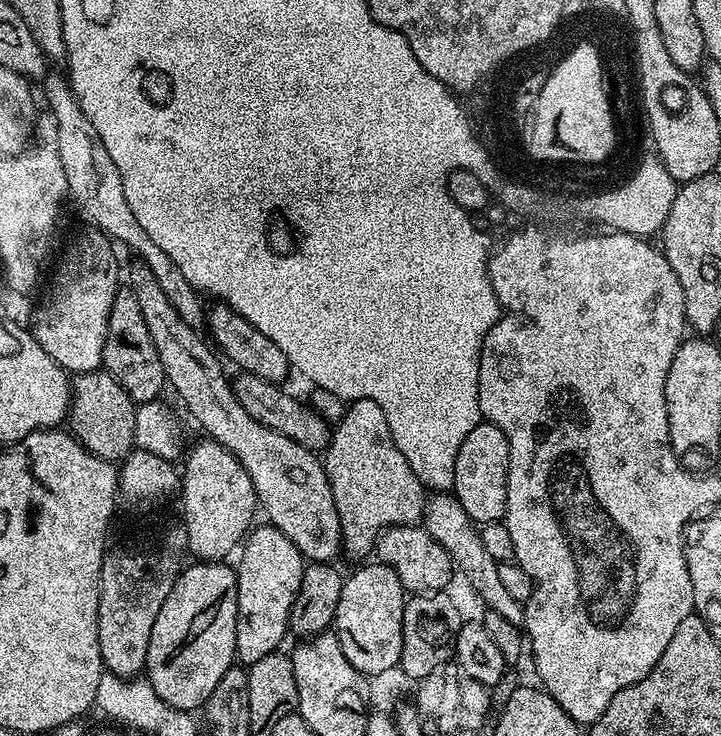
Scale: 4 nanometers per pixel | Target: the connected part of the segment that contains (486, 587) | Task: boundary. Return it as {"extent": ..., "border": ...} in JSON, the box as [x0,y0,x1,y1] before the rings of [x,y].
{"extent":[422,493,524,627],"border":[[[433,493],[427,497],[422,517],[423,527],[430,533],[447,553],[450,554],[453,565],[457,571],[462,572],[471,588],[478,594],[479,598],[486,604],[485,609],[502,615],[502,618],[513,623],[516,627],[523,627],[524,607],[522,604],[507,593],[502,581],[499,580],[499,563],[486,552],[484,544],[462,506],[457,502],[455,495],[451,493]]]}

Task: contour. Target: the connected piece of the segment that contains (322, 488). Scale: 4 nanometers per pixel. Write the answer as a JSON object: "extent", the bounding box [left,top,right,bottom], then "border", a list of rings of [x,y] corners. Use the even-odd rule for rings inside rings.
{"extent":[130,262,342,561],"border":[[[143,262],[133,266],[130,287],[138,298],[138,306],[142,306],[142,318],[146,318],[146,330],[150,330],[150,338],[154,338],[154,350],[158,350],[158,358],[162,358],[167,387],[180,395],[189,414],[204,427],[203,435],[230,450],[246,474],[250,474],[259,507],[268,511],[267,523],[282,530],[282,534],[298,546],[305,561],[335,561],[335,556],[339,557],[342,552],[340,523],[321,457],[280,432],[254,422],[254,418],[242,410],[242,402],[238,402],[234,394],[229,373],[224,373],[221,357],[201,333],[182,322],[178,311],[155,281],[154,274]]]}

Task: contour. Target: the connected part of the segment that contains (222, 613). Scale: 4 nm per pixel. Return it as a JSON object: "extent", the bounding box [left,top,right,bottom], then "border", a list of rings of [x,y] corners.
{"extent":[146,562,238,713],"border":[[[192,562],[176,577],[174,586],[154,618],[154,630],[150,630],[150,646],[146,654],[146,679],[148,685],[166,702],[166,706],[177,712],[195,713],[195,708],[203,709],[207,700],[237,659],[236,615],[238,614],[238,590],[236,570],[228,562]]]}

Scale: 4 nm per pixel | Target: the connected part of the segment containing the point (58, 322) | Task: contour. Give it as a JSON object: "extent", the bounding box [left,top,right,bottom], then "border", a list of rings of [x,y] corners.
{"extent":[30,230,120,374],"border":[[[98,230],[88,231],[92,232],[78,237],[74,244],[74,260],[68,260],[57,268],[50,288],[34,314],[34,322],[30,324],[35,340],[46,351],[47,356],[54,358],[60,368],[70,374],[90,372],[103,365],[110,308],[120,289],[118,262],[112,248],[113,243],[106,234]]]}

